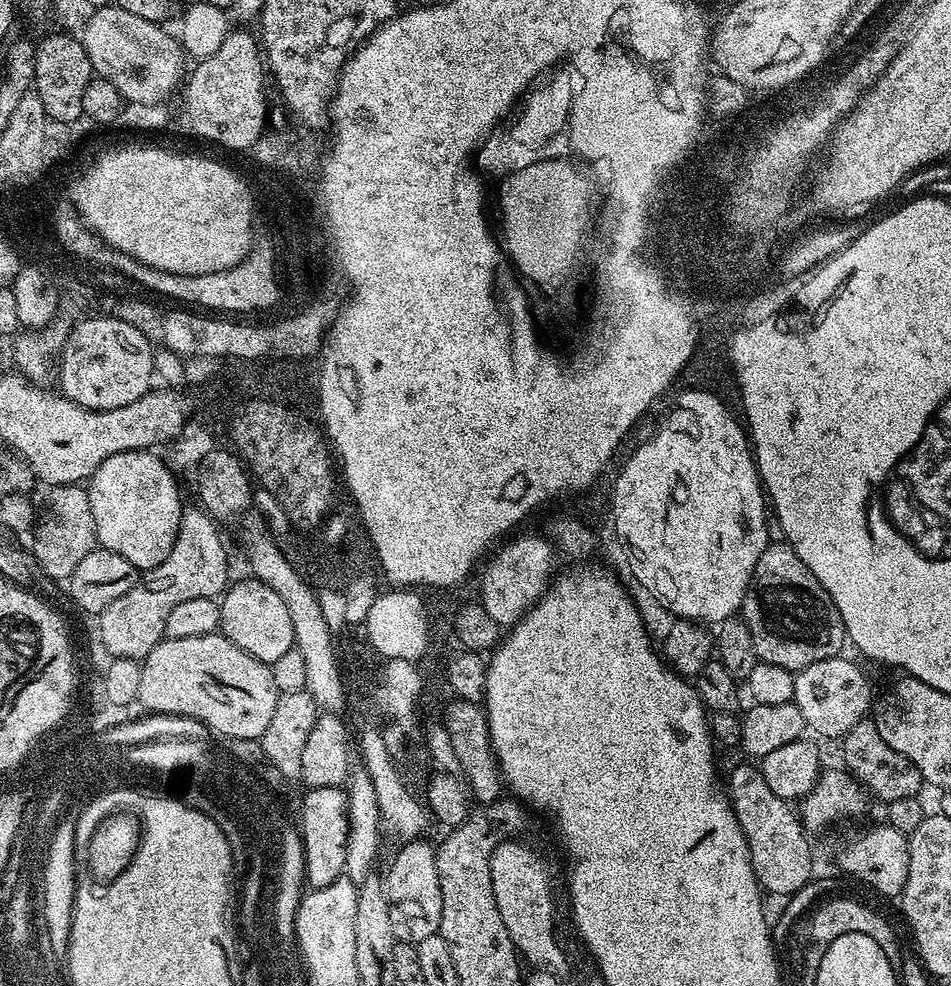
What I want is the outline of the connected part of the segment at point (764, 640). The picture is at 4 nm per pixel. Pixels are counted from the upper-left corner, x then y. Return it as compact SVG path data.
M769 543L762 558L758 558L758 566L754 566L752 581L744 595L742 619L750 626L750 638L754 638L755 659L782 666L793 674L801 672L806 666L814 666L814 662L822 662L845 651L846 626L842 622L842 614L838 614L830 594L826 594L806 562L802 562L802 558L798 558L796 551L787 543Z

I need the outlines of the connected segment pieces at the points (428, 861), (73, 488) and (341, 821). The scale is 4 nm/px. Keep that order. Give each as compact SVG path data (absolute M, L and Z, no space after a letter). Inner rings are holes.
M424 838L412 839L397 856L392 856L390 863L396 868L396 884L390 892L394 898L394 914L390 914L390 926L394 926L397 941L413 945L420 944L422 938L430 938L440 931L442 922L442 890L438 886L436 869L436 850Z
M57 484L49 492L52 493L45 498L44 509L39 509L30 529L30 555L39 571L41 568L52 580L67 582L78 567L78 562L82 562L82 558L98 546L94 510L90 508L87 487L80 484Z
M339 787L314 788L303 793L303 807L298 813L299 827L302 829L304 846L304 870L309 889L329 888L345 875L348 838L348 798Z

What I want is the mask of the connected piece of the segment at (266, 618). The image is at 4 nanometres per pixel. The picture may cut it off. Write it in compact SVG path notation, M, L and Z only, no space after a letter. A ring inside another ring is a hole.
M247 578L231 585L223 593L220 605L219 631L234 646L250 654L269 666L278 662L288 651L294 648L294 626L290 622L290 610L286 610L286 602L270 590L260 580Z

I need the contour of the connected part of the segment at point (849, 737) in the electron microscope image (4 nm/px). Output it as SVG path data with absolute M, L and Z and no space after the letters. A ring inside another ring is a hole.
M871 718L860 720L858 726L854 726L854 730L843 736L842 744L844 744L843 767L850 770L856 781L863 784L871 795L873 792L885 805L898 798L921 795L920 771L916 769L914 762L910 762L910 758L898 754L894 746L890 746L882 739L882 734L878 734L878 726Z

